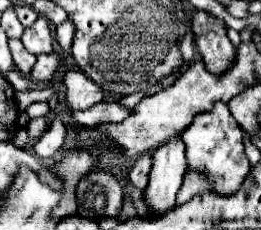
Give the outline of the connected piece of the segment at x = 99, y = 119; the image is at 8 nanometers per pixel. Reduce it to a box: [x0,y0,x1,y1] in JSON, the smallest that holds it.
[72,102,132,126]

